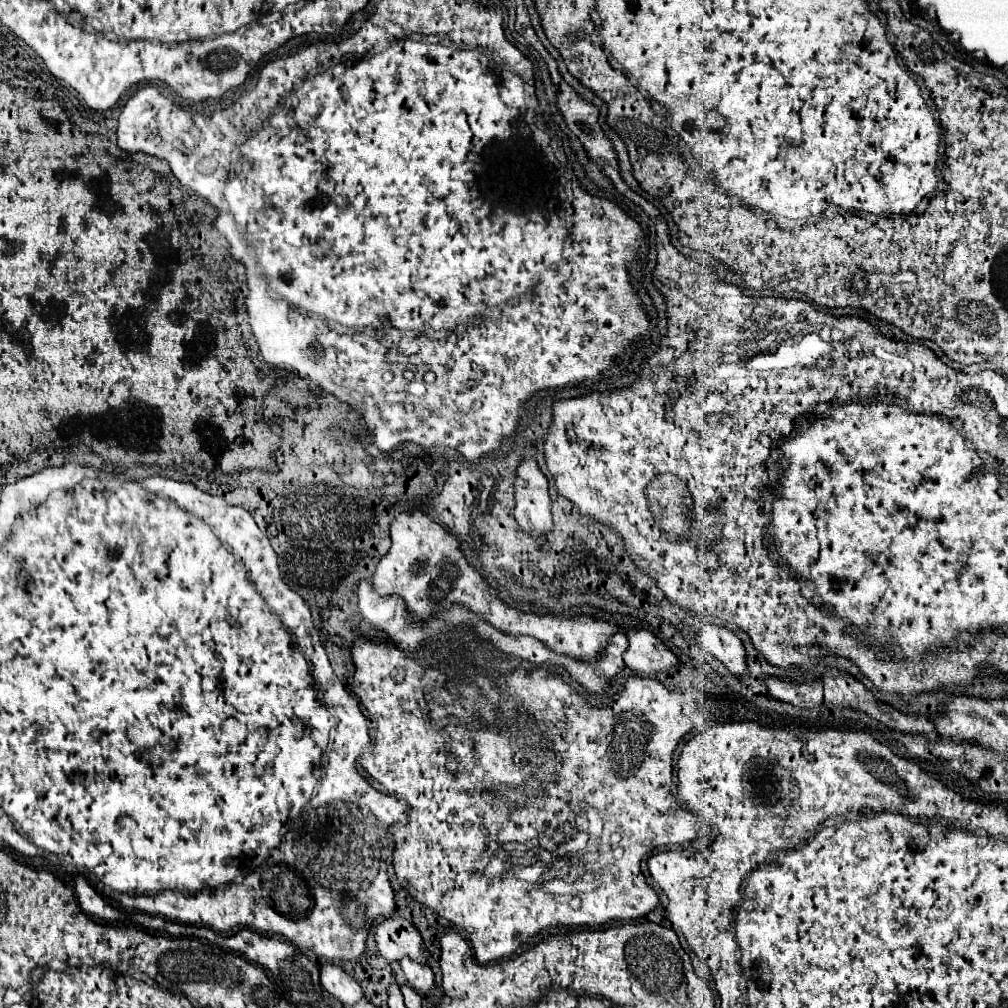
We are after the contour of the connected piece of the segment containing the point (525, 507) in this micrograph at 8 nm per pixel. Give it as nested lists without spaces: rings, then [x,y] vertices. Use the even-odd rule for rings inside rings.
[[[526,458],[520,462],[514,478],[514,516],[518,524],[534,534],[536,538],[546,536],[552,528],[550,514],[550,496],[548,496],[548,480],[540,472],[534,458]]]

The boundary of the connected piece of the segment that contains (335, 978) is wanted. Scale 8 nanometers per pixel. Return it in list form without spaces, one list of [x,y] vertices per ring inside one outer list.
[[[324,964],[320,966],[320,984],[332,994],[336,996],[342,1004],[352,1004],[358,1002],[364,992],[360,988],[360,984],[354,980],[354,976],[350,976],[348,972],[344,972],[340,966],[334,964]]]

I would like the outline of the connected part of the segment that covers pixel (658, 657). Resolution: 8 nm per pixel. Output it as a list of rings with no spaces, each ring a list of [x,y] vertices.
[[[626,626],[624,634],[628,638],[624,662],[632,672],[640,676],[652,676],[652,674],[672,674],[676,670],[678,658],[650,630],[642,626],[636,628]]]

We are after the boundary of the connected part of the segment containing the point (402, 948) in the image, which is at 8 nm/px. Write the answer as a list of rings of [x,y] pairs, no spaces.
[[[396,914],[390,918],[382,918],[378,922],[374,940],[380,954],[388,962],[398,962],[402,956],[410,956],[412,960],[426,964],[422,936],[408,918],[402,918]]]

